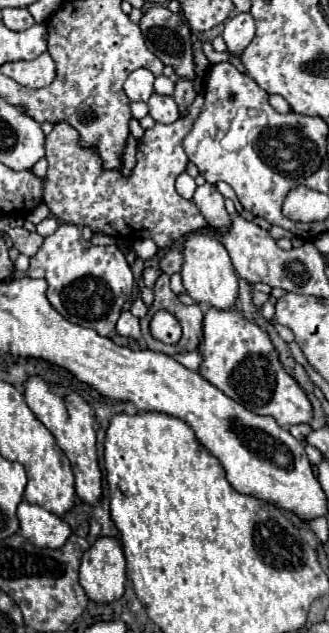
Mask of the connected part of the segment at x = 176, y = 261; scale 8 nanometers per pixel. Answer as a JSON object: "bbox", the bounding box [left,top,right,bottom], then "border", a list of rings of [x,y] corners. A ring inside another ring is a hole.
{"bbox":[161,248,183,274],"border":[[[171,248],[163,258],[161,258],[161,270],[165,274],[175,274],[175,272],[181,272],[181,266],[183,266],[183,254],[181,250],[177,248]]]}

